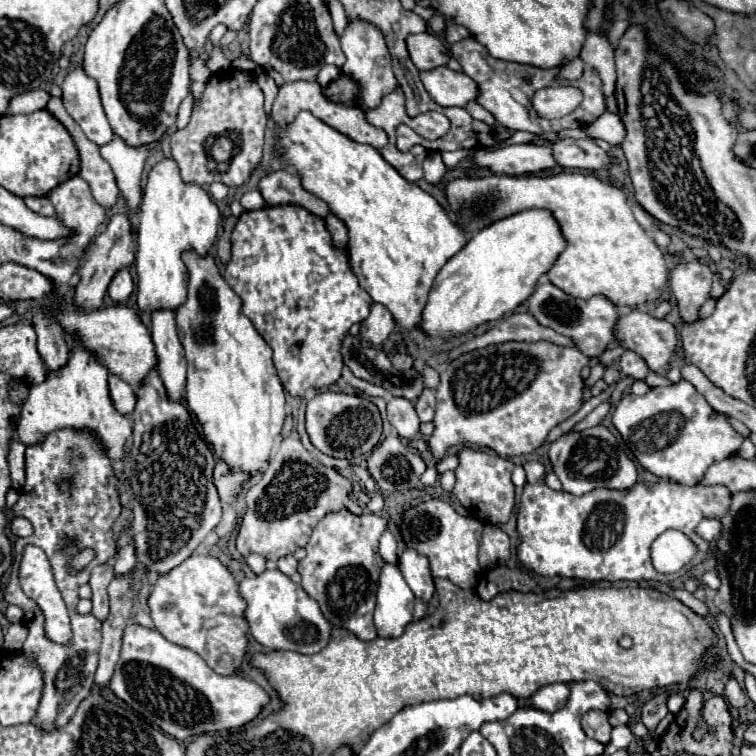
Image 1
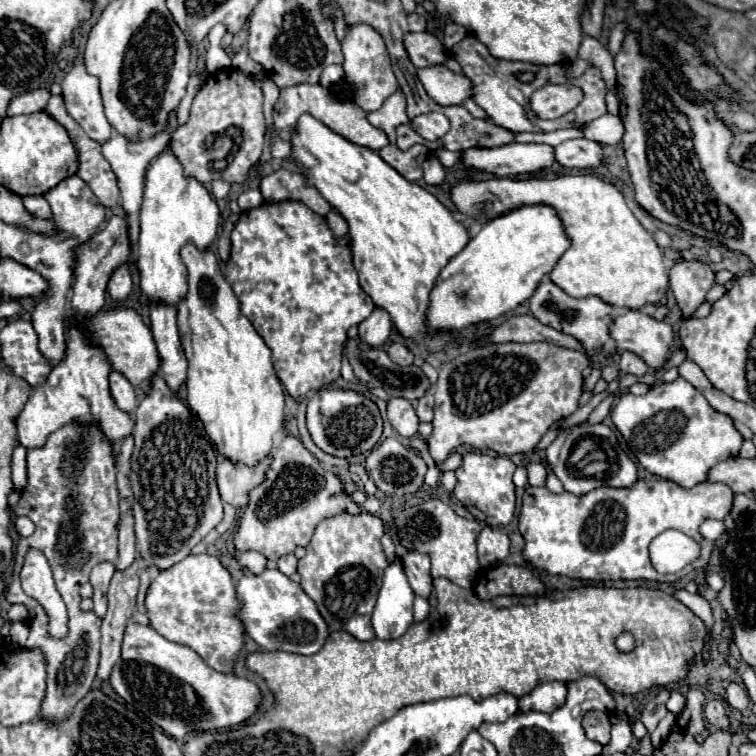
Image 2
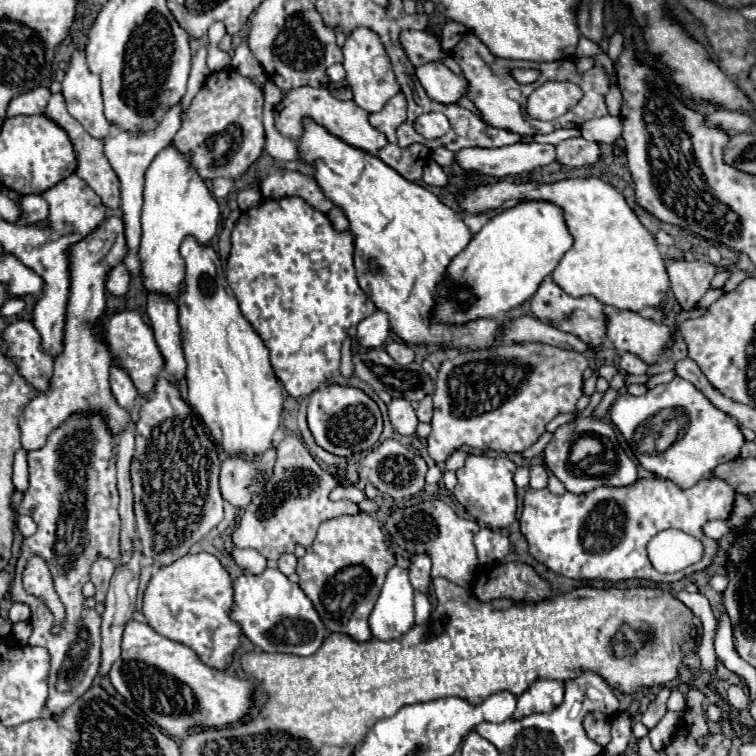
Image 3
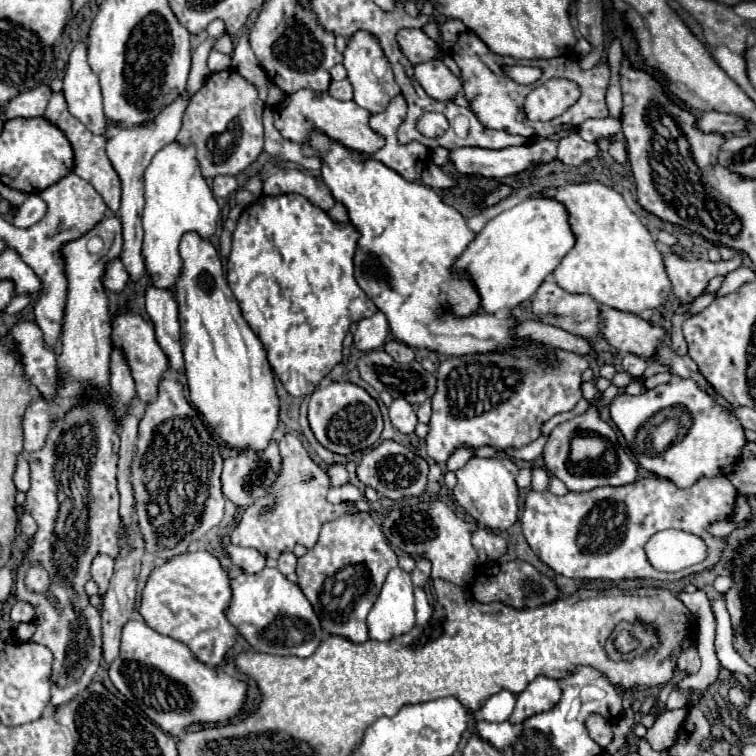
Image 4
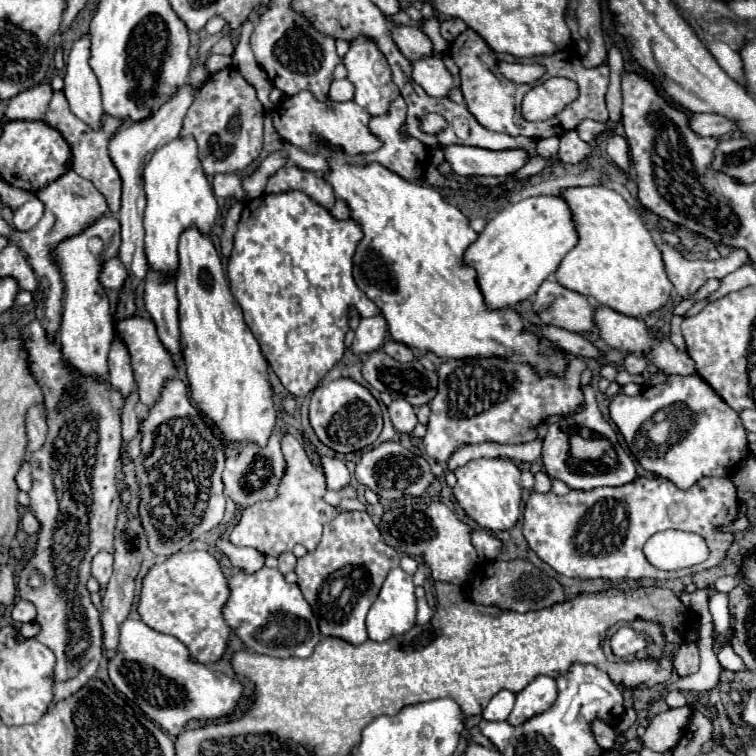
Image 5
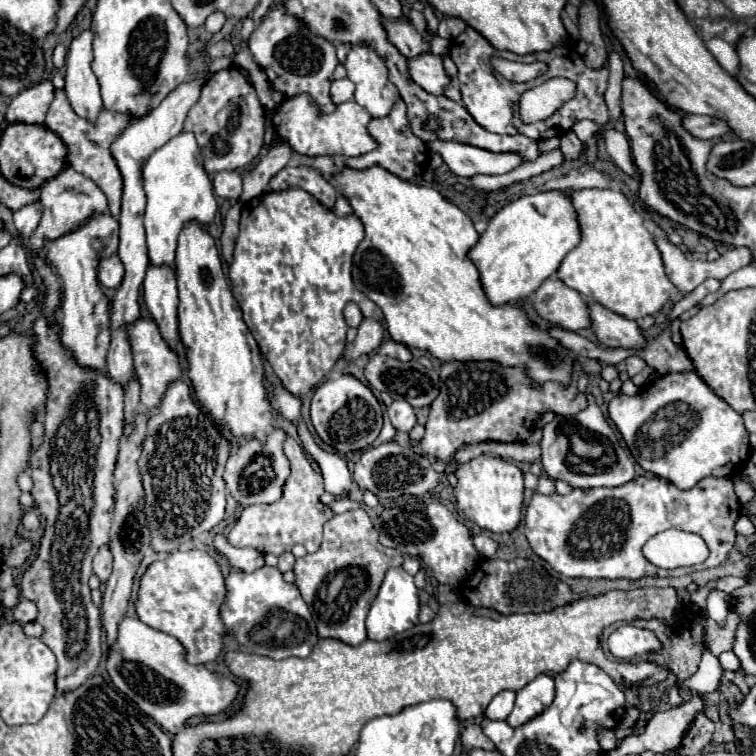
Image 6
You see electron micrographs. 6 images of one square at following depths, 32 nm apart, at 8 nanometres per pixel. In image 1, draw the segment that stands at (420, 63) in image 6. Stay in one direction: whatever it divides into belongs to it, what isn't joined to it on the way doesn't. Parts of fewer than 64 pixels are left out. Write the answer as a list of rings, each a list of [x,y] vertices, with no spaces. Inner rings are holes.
[[[446,66],[434,68],[430,72],[420,72],[420,80],[440,106],[464,108],[468,102],[474,102],[476,96],[480,96],[480,88],[470,76],[464,72],[454,72]]]

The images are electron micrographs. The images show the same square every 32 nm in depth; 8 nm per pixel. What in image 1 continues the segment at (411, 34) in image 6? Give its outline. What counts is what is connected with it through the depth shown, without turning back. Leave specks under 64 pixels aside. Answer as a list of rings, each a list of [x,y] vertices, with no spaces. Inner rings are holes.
[[[430,32],[412,34],[412,36],[408,36],[406,44],[408,44],[408,52],[412,52],[410,54],[412,62],[422,72],[430,72],[438,66],[444,66],[450,58],[444,42],[438,36],[430,34]]]

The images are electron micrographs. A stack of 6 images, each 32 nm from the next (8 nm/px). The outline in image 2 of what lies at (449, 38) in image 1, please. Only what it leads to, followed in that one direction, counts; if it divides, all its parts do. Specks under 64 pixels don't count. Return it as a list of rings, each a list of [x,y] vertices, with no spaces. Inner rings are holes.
[[[446,22],[444,26],[444,46],[446,48],[452,48],[454,44],[458,44],[464,36],[468,34],[468,30],[460,24],[454,24],[454,22]]]

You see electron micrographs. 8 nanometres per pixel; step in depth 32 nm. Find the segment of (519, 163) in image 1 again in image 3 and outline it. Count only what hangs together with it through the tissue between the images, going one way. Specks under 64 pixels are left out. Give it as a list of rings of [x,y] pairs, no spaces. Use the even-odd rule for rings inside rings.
[[[510,144],[504,148],[464,148],[456,152],[456,162],[464,170],[474,170],[494,178],[518,176],[536,168],[548,166],[556,160],[550,144]]]

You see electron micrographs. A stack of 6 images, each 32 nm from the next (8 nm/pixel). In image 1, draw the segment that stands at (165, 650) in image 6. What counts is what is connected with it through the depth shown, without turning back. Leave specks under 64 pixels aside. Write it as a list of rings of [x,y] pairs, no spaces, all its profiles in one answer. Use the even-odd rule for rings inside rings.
[[[130,624],[124,630],[122,654],[110,690],[146,720],[156,724],[164,734],[180,742],[190,736],[240,730],[270,702],[266,690],[254,680],[238,674],[220,676],[192,650],[172,644],[160,632],[140,624]]]

